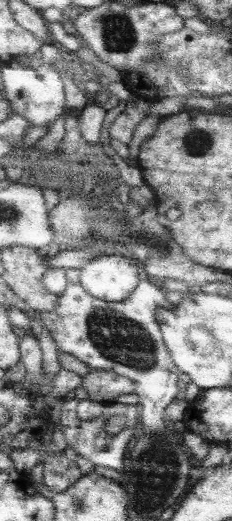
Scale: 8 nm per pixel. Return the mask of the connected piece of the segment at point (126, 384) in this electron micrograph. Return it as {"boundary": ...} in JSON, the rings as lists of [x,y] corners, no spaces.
{"boundary":[[[91,370],[87,376],[83,376],[81,386],[89,394],[89,400],[99,404],[101,400],[111,400],[115,396],[135,394],[135,382],[131,382],[131,378],[123,378],[107,370]]]}

